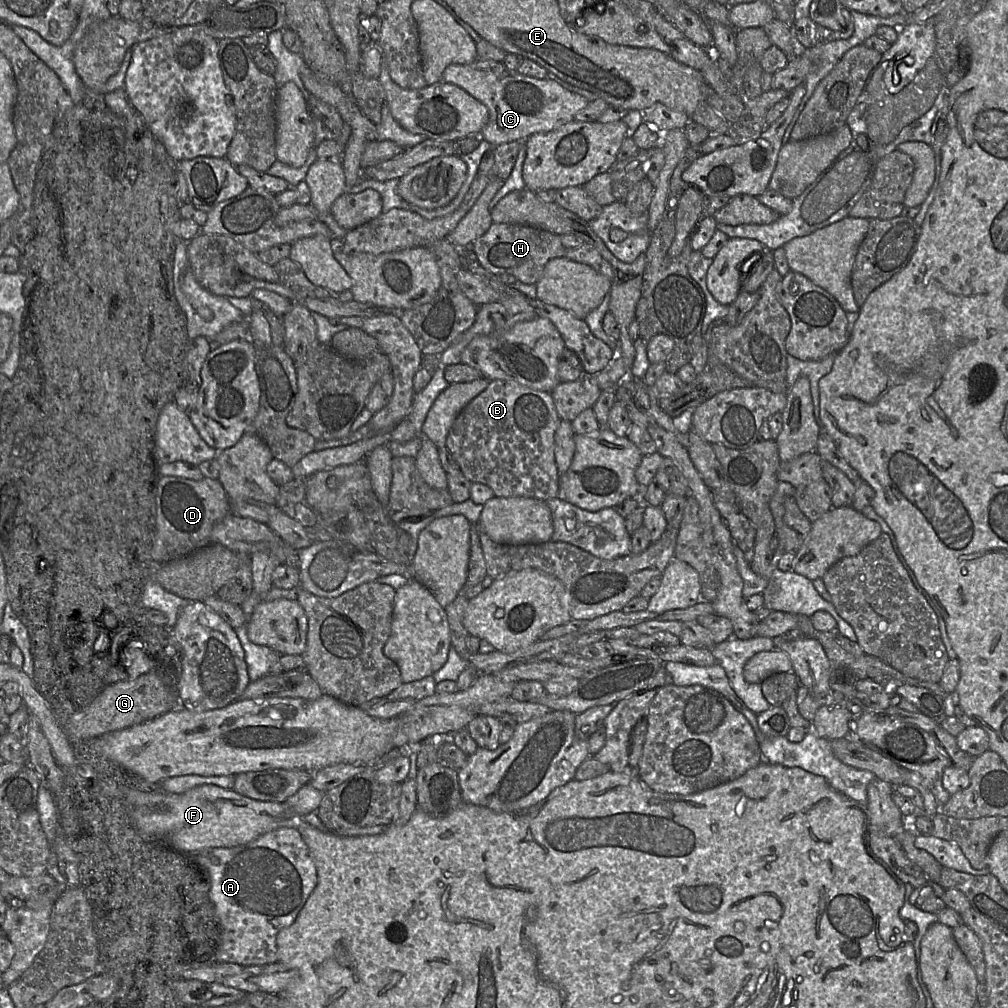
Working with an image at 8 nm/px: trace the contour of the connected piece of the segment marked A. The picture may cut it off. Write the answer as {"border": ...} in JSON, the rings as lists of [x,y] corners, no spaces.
{"border":[[[286,825],[243,845],[184,854],[191,860],[191,865],[204,871],[210,879],[210,898],[223,927],[222,945],[214,961],[241,966],[278,962],[277,933],[294,922],[317,884],[316,865],[299,831],[293,825]]]}

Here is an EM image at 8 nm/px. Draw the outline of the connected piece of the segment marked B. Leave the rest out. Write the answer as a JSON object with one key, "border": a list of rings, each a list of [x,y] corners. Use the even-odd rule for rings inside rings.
{"border":[[[493,380],[457,416],[447,435],[446,446],[464,476],[472,483],[486,484],[495,496],[530,497],[546,501],[558,497],[559,475],[554,435],[561,420],[551,393],[514,381]]]}

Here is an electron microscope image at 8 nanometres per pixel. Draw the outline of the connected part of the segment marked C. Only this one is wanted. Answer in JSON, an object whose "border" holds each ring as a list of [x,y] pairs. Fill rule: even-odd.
{"border":[[[478,58],[464,65],[451,64],[444,70],[442,80],[459,86],[488,108],[489,119],[480,135],[492,147],[513,141],[524,142],[536,133],[554,130],[573,121],[575,114],[589,103],[585,97],[549,78],[522,75],[508,70],[503,62],[487,59]]]}

